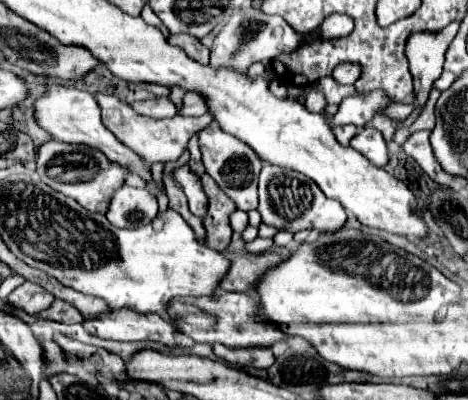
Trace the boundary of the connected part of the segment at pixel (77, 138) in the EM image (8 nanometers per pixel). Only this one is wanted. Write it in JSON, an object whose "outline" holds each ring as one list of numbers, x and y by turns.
{"outline":[[51,86,45,94,41,94,35,102,33,102,33,118,35,122,47,130,55,140,61,142,75,142,75,144,87,144,87,146,95,146,99,150,103,150,103,154,107,154,107,158,111,158,113,162,119,162,123,166,129,168,129,172,143,176,149,182,149,192,155,194,157,186,151,180,151,172,143,168,141,158,133,152,127,150,127,146,123,146,101,122,101,110,99,104,95,102,95,98,85,92,85,90,77,90,77,88,65,88,65,86]]}

